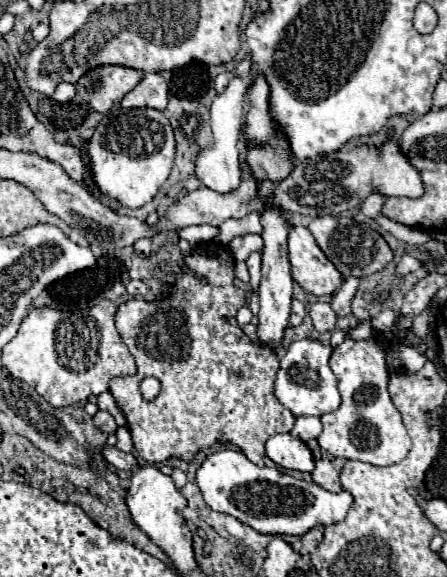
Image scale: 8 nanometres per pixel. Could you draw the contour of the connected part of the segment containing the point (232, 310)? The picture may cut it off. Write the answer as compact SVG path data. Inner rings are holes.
M212 245L212 253L212 257L192 253L184 259L184 263L198 277L208 279L208 283L202 283L192 275L182 275L178 277L170 297L152 303L136 303L132 313L116 313L116 331L128 351L132 351L136 375L114 377L110 381L110 393L126 415L134 449L148 463L160 463L170 457L190 463L200 449L208 449L218 443L232 443L252 463L258 463L264 457L264 443L276 433L288 433L296 421L296 417L274 397L278 355L268 347L248 345L248 339L240 327L228 323L228 317L236 315L238 309L246 305L246 293L234 285L234 259L222 245ZM144 377L156 377L162 383L160 395L152 401L146 401L138 389Z

